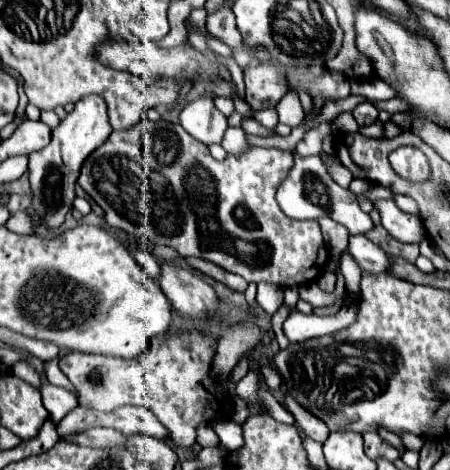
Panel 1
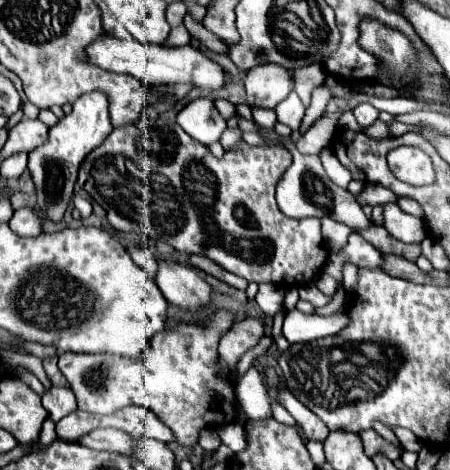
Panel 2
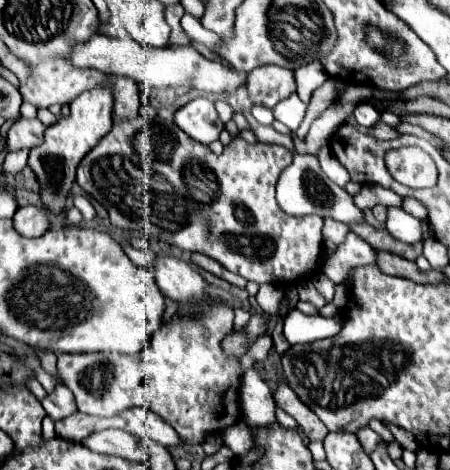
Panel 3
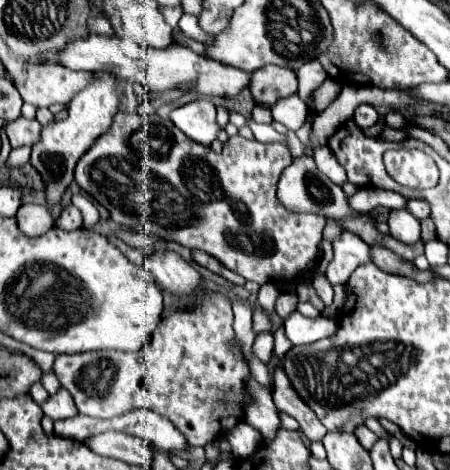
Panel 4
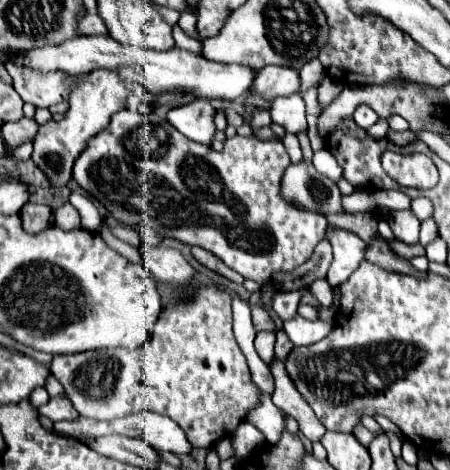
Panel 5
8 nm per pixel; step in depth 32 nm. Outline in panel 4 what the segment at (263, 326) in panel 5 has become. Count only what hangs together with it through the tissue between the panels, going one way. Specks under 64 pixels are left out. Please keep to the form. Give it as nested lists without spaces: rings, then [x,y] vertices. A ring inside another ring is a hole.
[[[254,308],[254,312],[252,312],[252,324],[254,324],[254,332],[256,334],[272,330],[272,322],[270,322],[268,314],[264,310],[260,310],[260,308]]]

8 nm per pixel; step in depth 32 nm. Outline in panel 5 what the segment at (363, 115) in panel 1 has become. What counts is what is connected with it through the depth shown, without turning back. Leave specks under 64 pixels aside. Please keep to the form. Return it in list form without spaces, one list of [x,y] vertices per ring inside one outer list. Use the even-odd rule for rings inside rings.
[[[358,106],[356,112],[352,114],[352,118],[354,118],[354,122],[356,122],[360,128],[370,128],[372,124],[378,122],[376,112],[374,112],[372,108],[368,108],[368,106]]]

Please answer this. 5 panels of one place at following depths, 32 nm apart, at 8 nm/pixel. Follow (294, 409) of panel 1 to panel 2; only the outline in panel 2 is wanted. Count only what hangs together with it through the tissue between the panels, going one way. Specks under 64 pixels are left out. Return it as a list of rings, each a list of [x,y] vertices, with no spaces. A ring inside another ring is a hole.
[[[282,392],[280,394],[280,404],[294,416],[294,420],[298,422],[300,430],[304,432],[304,436],[308,440],[320,440],[320,442],[326,440],[330,430],[324,428],[324,422],[314,412],[310,412],[304,404],[300,404],[300,400],[296,400],[294,394]]]

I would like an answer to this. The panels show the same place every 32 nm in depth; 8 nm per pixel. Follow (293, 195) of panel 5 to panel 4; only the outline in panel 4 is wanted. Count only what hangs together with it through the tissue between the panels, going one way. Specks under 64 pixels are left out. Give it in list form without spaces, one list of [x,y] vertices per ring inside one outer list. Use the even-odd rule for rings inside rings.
[[[306,156],[293,160],[292,164],[282,172],[282,178],[278,184],[278,196],[280,196],[280,202],[292,212],[312,212],[326,218],[348,218],[356,214],[354,210],[348,208],[346,194],[342,192],[342,188],[334,184],[328,176],[324,176],[316,168],[314,160]]]

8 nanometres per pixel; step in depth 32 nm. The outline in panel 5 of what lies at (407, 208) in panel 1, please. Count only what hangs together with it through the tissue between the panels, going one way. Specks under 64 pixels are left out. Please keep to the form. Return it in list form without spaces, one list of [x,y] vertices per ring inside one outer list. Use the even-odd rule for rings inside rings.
[[[416,198],[412,202],[412,212],[420,218],[420,220],[428,220],[432,216],[432,202],[428,198]]]

